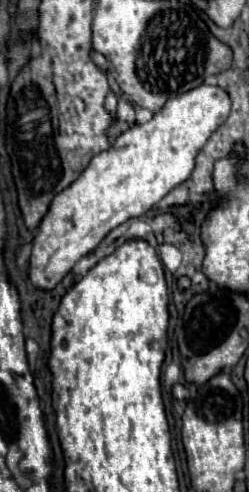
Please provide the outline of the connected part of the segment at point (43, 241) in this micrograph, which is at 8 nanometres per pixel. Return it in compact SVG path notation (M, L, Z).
M198 86L186 94L180 94L164 104L160 112L146 124L134 124L126 132L122 132L110 150L92 156L90 164L84 168L80 178L66 190L54 196L48 214L42 218L38 226L38 234L32 242L30 254L30 282L38 290L52 290L62 278L72 270L72 266L92 252L100 240L116 226L126 222L128 218L136 218L146 214L154 204L158 204L172 188L182 184L194 170L194 158L198 150L206 144L212 132L228 118L230 114L230 98L218 86Z

